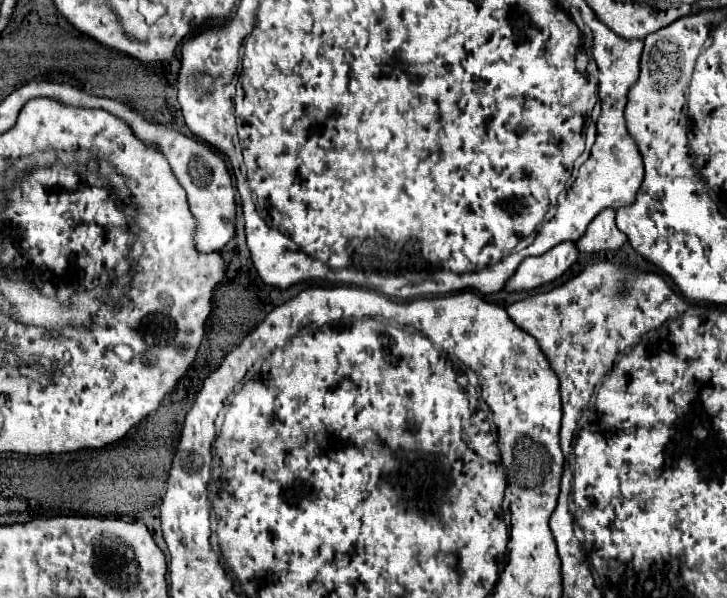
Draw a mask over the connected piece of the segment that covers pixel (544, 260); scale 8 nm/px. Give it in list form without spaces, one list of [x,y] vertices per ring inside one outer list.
[[[564,242],[564,246],[552,248],[548,254],[526,258],[512,274],[510,282],[506,282],[504,290],[524,292],[524,290],[534,290],[542,284],[548,284],[558,276],[562,276],[574,264],[576,256],[578,256],[576,246],[570,242]]]

